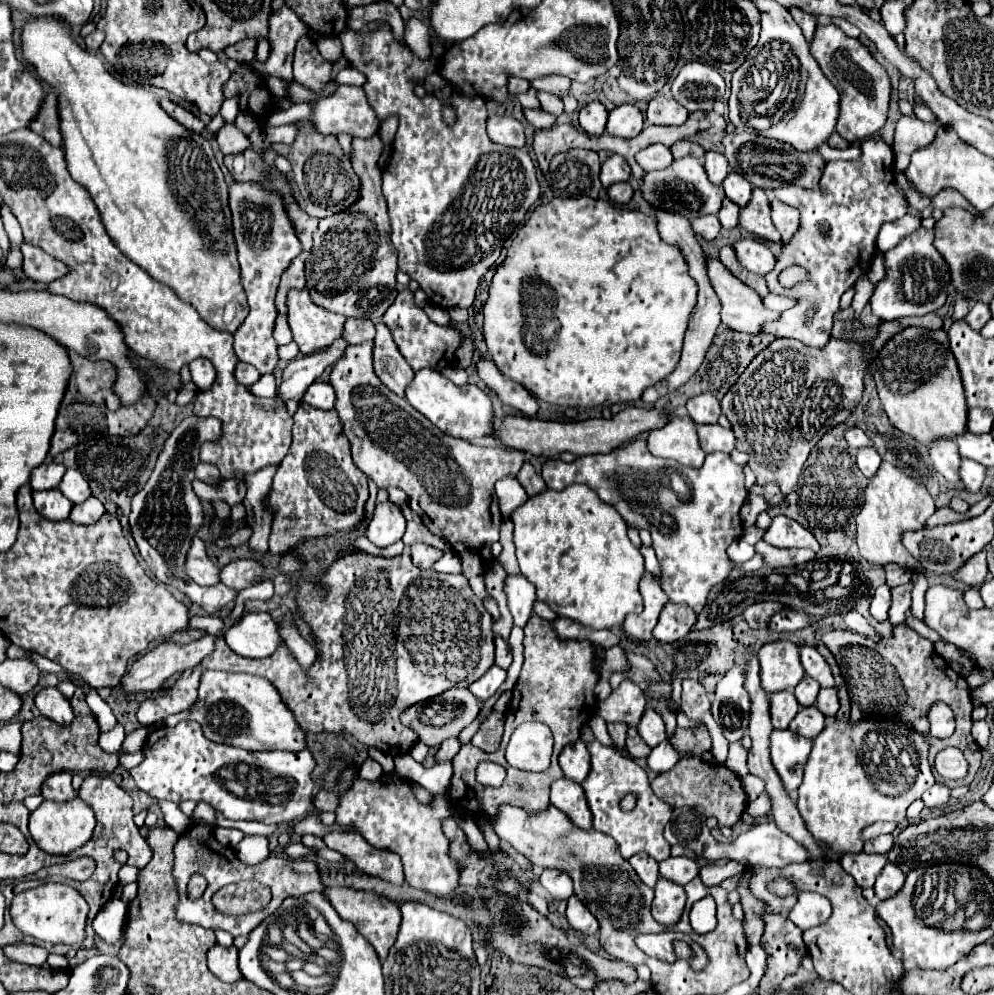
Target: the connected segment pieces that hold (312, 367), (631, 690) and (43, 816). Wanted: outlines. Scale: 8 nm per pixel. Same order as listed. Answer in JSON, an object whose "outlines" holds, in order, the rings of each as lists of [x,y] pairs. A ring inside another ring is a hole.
{"outlines":[[[[340,338],[336,340],[328,350],[324,352],[318,352],[318,354],[310,354],[310,356],[302,356],[302,358],[296,358],[288,364],[288,368],[284,370],[284,376],[282,376],[282,384],[278,386],[278,398],[286,404],[288,400],[296,400],[300,402],[306,388],[320,378],[320,374],[336,364],[336,360],[342,356],[344,348],[348,344]]],[[[624,678],[622,684],[616,690],[612,690],[612,694],[606,700],[598,702],[596,714],[606,722],[626,722],[630,726],[636,726],[644,714],[644,708],[646,698],[642,690],[634,682]]],[[[76,796],[74,800],[66,800],[66,802],[48,802],[48,800],[44,800],[30,814],[32,840],[38,844],[38,848],[42,848],[50,854],[68,854],[68,852],[84,846],[90,840],[94,826],[96,826],[94,810],[80,796]]]]}

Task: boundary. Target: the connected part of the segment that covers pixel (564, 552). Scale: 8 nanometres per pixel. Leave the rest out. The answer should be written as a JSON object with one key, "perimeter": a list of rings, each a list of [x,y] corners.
{"perimeter":[[[572,484],[562,492],[540,492],[538,496],[528,498],[528,502],[512,514],[512,522],[520,570],[536,586],[538,600],[546,602],[558,616],[566,616],[584,626],[602,630],[620,626],[626,614],[642,610],[638,582],[644,574],[644,558],[626,534],[628,524],[612,506],[602,504],[594,490],[584,484]]]}

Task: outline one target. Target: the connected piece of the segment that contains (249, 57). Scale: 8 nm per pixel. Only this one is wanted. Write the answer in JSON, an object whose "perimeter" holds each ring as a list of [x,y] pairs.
{"perimeter":[[[250,38],[240,40],[232,46],[228,46],[224,52],[228,58],[234,58],[236,62],[252,62],[254,54],[256,54],[256,40],[250,40]]]}

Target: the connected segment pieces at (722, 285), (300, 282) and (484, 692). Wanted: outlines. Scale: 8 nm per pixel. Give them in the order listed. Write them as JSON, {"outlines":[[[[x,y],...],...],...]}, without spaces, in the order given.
{"outlines":[[[[708,256],[706,266],[708,278],[722,302],[722,322],[728,328],[758,334],[762,332],[764,324],[778,320],[780,314],[768,310],[762,304],[762,298],[736,276],[732,276],[732,272],[726,270],[720,260]]],[[[296,256],[290,264],[290,268],[282,274],[278,292],[276,292],[276,308],[280,314],[286,314],[286,294],[290,288],[302,288],[304,286],[304,256]]],[[[492,666],[480,680],[476,680],[472,686],[470,686],[470,692],[480,700],[480,702],[486,702],[488,698],[492,698],[496,694],[496,690],[502,686],[502,682],[506,680],[506,670],[498,668],[498,666]]]]}

